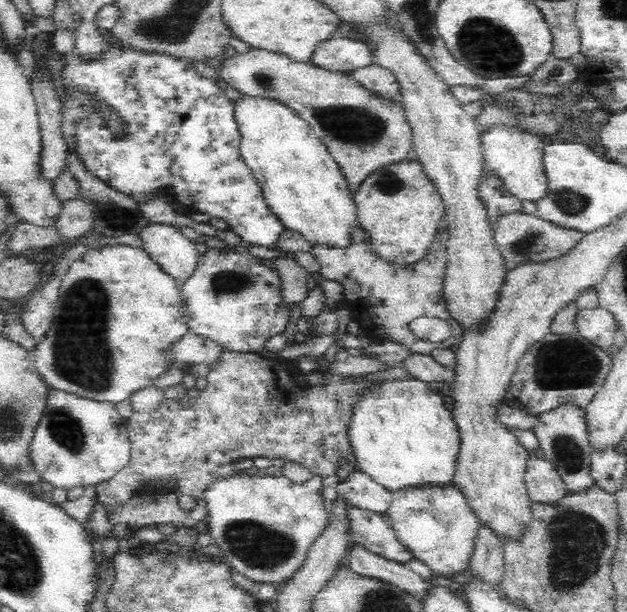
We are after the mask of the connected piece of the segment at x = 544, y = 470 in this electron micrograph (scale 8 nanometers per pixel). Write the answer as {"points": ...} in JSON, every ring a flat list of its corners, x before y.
{"points":[[540,455,529,456,524,482,527,496,532,502,557,504,568,494,567,484,555,466]]}

